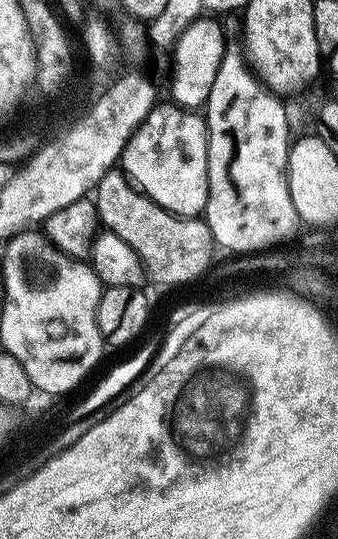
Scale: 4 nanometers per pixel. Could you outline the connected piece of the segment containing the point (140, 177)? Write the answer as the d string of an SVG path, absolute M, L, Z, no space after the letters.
M157 104L124 145L122 170L140 193L180 218L200 218L208 199L208 124L199 113L175 104Z

